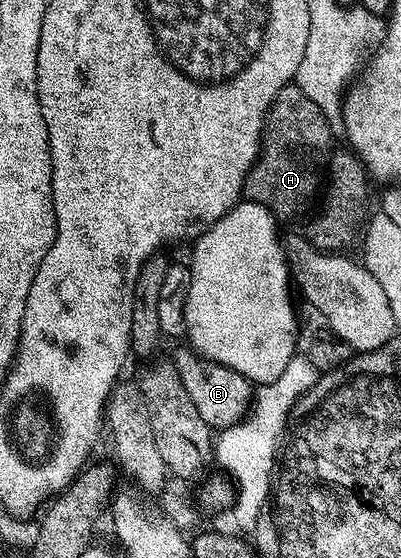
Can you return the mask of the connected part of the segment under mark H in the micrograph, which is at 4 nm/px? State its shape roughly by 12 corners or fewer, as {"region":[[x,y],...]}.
{"region":[[296,84],[269,109],[242,195],[275,216],[314,196],[332,124]]}

